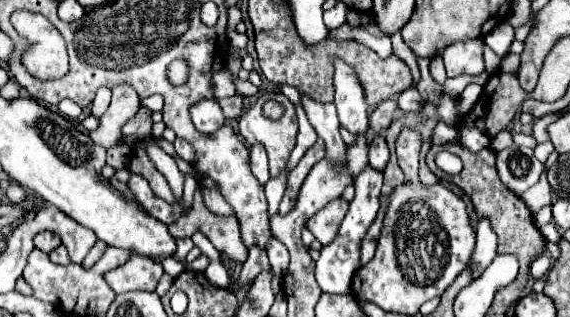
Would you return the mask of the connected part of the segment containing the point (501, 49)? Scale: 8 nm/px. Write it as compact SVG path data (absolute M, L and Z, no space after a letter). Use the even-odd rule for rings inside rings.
M505 20L505 22L501 22L497 28L493 28L493 32L489 32L483 40L485 40L485 44L487 44L499 58L503 58L503 56L509 52L509 46L511 46L513 38L515 38L513 26Z

